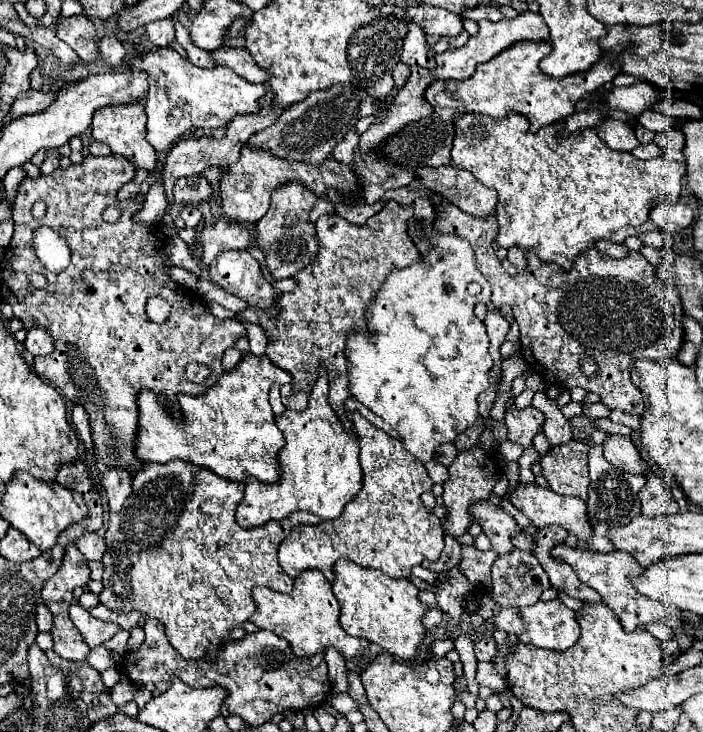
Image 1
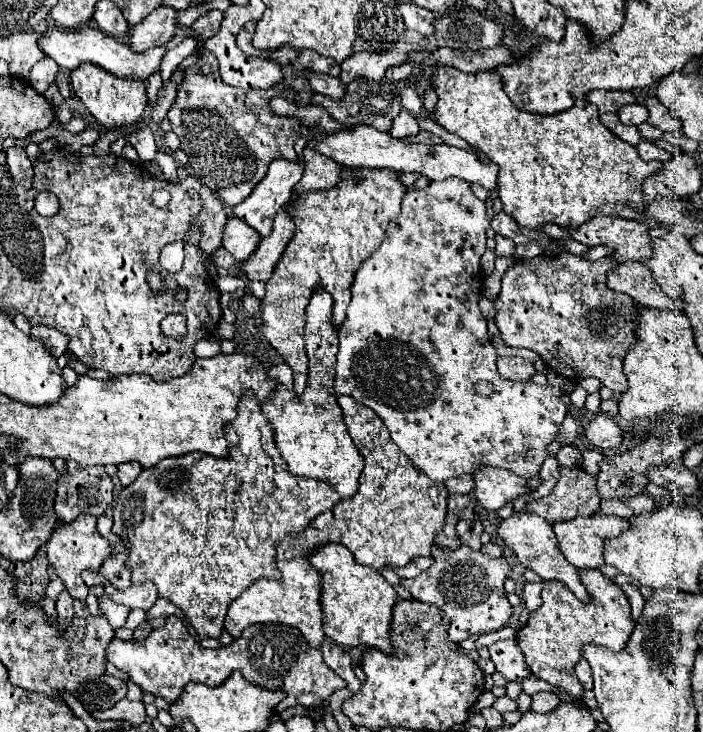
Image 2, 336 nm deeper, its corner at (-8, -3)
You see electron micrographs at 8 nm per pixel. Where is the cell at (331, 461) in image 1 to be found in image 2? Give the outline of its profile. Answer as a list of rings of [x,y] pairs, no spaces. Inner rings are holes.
[[[317,287],[309,299],[305,311],[303,339],[309,357],[305,393],[297,395],[293,391],[291,369],[287,364],[271,367],[269,375],[277,381],[277,387],[273,399],[265,401],[263,413],[275,429],[275,445],[281,457],[287,461],[291,475],[327,481],[331,483],[331,487],[337,489],[341,499],[351,499],[351,495],[357,493],[357,481],[365,463],[347,433],[347,427],[343,423],[343,413],[337,403],[337,395],[333,391],[337,329],[333,323],[333,297],[321,287]]]

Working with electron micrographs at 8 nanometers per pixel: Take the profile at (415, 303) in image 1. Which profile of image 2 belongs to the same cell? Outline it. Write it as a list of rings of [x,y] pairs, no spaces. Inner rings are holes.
[[[443,179],[443,181],[431,181],[423,189],[409,187],[403,203],[401,203],[401,213],[397,219],[393,219],[387,227],[387,235],[383,243],[371,253],[371,257],[361,263],[361,267],[355,271],[355,279],[351,285],[351,303],[347,307],[347,317],[339,327],[339,351],[337,351],[337,365],[335,365],[335,393],[337,395],[349,395],[355,401],[367,405],[373,409],[379,419],[385,423],[385,427],[391,433],[393,443],[417,465],[423,473],[427,473],[433,481],[447,481],[451,477],[459,477],[463,473],[471,473],[479,469],[481,465],[491,465],[491,467],[501,467],[509,469],[525,479],[539,477],[539,469],[543,461],[549,455],[549,445],[557,439],[559,427],[567,415],[567,405],[563,403],[565,391],[555,385],[535,385],[533,381],[511,381],[511,379],[501,379],[497,373],[497,351],[491,345],[491,337],[487,335],[487,319],[479,311],[479,295],[483,287],[483,273],[481,273],[481,255],[485,253],[485,229],[489,227],[489,217],[485,203],[479,201],[471,189],[469,183],[463,179]],[[479,381],[487,381],[493,387],[491,395],[479,395],[475,385]]]

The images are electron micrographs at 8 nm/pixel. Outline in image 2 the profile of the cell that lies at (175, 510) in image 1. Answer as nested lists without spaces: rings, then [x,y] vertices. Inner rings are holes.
[[[247,391],[237,407],[237,415],[235,419],[231,419],[225,425],[225,433],[227,440],[229,439],[229,455],[227,457],[213,457],[213,455],[203,455],[203,453],[185,453],[181,457],[167,457],[163,461],[159,461],[155,467],[151,469],[143,469],[141,475],[135,479],[135,483],[127,485],[121,489],[117,505],[113,509],[113,533],[119,535],[123,541],[129,541],[129,567],[131,567],[131,581],[133,583],[143,583],[143,581],[153,581],[159,589],[159,595],[169,599],[171,603],[175,603],[189,619],[189,623],[197,629],[197,633],[201,637],[213,637],[217,639],[223,633],[223,621],[227,615],[227,605],[239,595],[243,593],[253,581],[265,577],[265,579],[279,579],[281,573],[275,567],[275,543],[279,543],[287,533],[299,533],[303,531],[319,513],[329,511],[337,501],[339,501],[339,493],[329,485],[329,483],[319,483],[315,479],[299,479],[295,475],[291,475],[287,471],[287,463],[283,463],[277,447],[275,447],[275,437],[271,431],[271,423],[269,419],[261,413],[261,403],[255,399],[253,391]]]

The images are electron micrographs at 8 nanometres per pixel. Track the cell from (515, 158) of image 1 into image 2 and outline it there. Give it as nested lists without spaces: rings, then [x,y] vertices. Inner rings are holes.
[[[437,67],[431,75],[431,87],[437,93],[437,107],[435,117],[441,127],[449,133],[459,135],[471,147],[485,153],[493,163],[499,165],[499,179],[497,179],[497,193],[503,203],[503,211],[511,215],[521,227],[537,229],[543,223],[555,223],[559,227],[573,227],[577,229],[587,219],[595,215],[615,215],[637,222],[646,222],[649,227],[661,227],[635,209],[645,205],[641,183],[645,177],[659,171],[659,161],[643,161],[637,155],[637,149],[613,135],[601,121],[599,111],[585,99],[577,99],[575,105],[563,113],[555,115],[535,115],[527,113],[513,105],[513,101],[503,91],[503,81],[499,73],[485,71],[485,73],[461,73],[453,67]],[[633,203],[635,209],[627,207]]]

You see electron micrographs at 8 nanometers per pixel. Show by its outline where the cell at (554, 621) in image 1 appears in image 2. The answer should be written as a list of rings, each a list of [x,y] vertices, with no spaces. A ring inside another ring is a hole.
[[[439,545],[431,547],[433,565],[413,579],[401,579],[401,585],[419,601],[433,603],[451,619],[451,639],[461,643],[467,637],[497,631],[507,625],[511,617],[511,605],[507,601],[503,581],[509,565],[503,557],[493,559],[481,551],[473,551],[467,545],[459,545],[455,551],[443,551]]]

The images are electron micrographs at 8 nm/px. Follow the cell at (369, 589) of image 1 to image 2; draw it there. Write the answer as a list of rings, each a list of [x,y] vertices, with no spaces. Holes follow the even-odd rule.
[[[337,543],[321,545],[307,561],[321,573],[321,607],[325,619],[325,635],[337,645],[351,649],[357,645],[377,647],[383,653],[391,653],[389,625],[391,611],[397,603],[395,589],[375,569],[355,563],[353,553]]]

